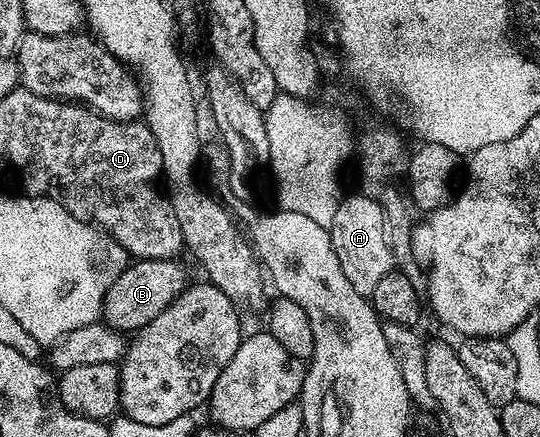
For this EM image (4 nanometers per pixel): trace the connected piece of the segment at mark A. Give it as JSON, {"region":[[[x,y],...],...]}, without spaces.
{"region":[[[360,192],[353,193],[335,205],[328,229],[336,260],[340,260],[344,276],[348,276],[348,284],[352,284],[358,294],[370,296],[378,281],[395,265],[394,254],[390,251],[390,238],[386,235],[388,216],[383,212],[382,206],[376,204],[376,200]]]}

